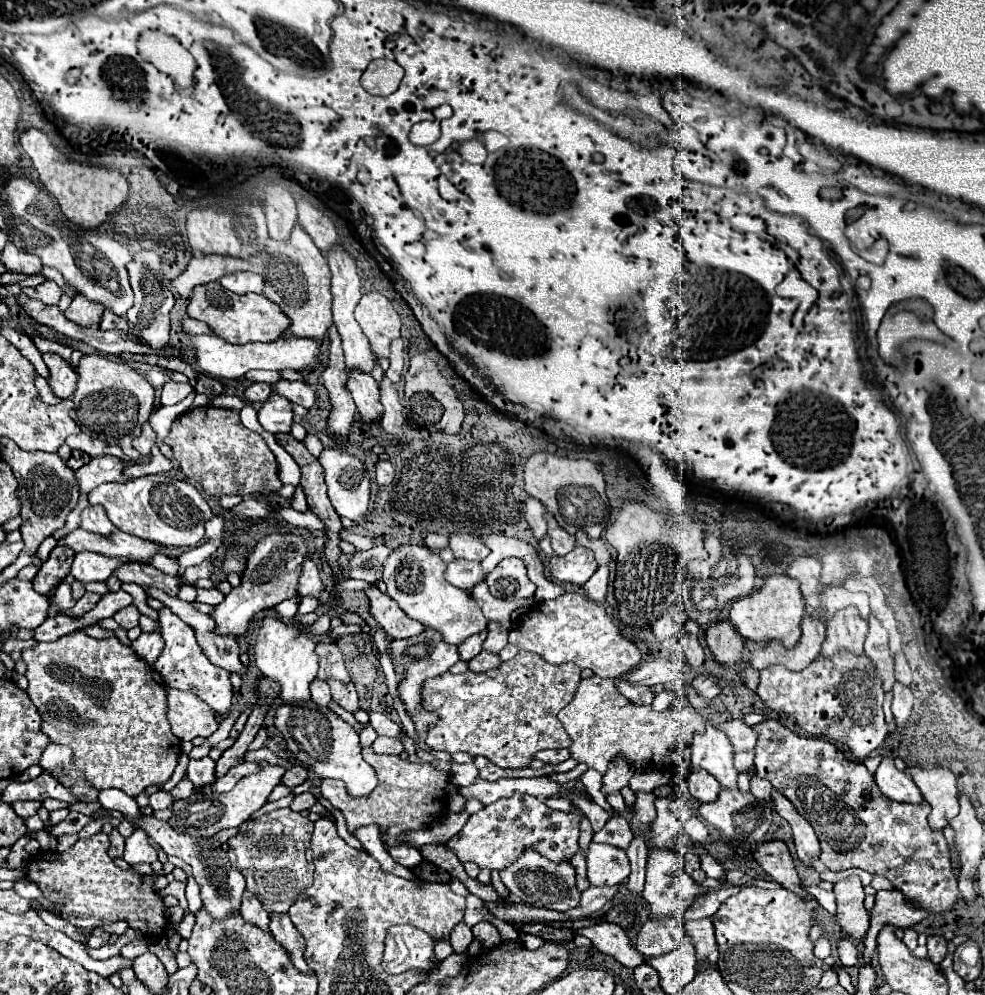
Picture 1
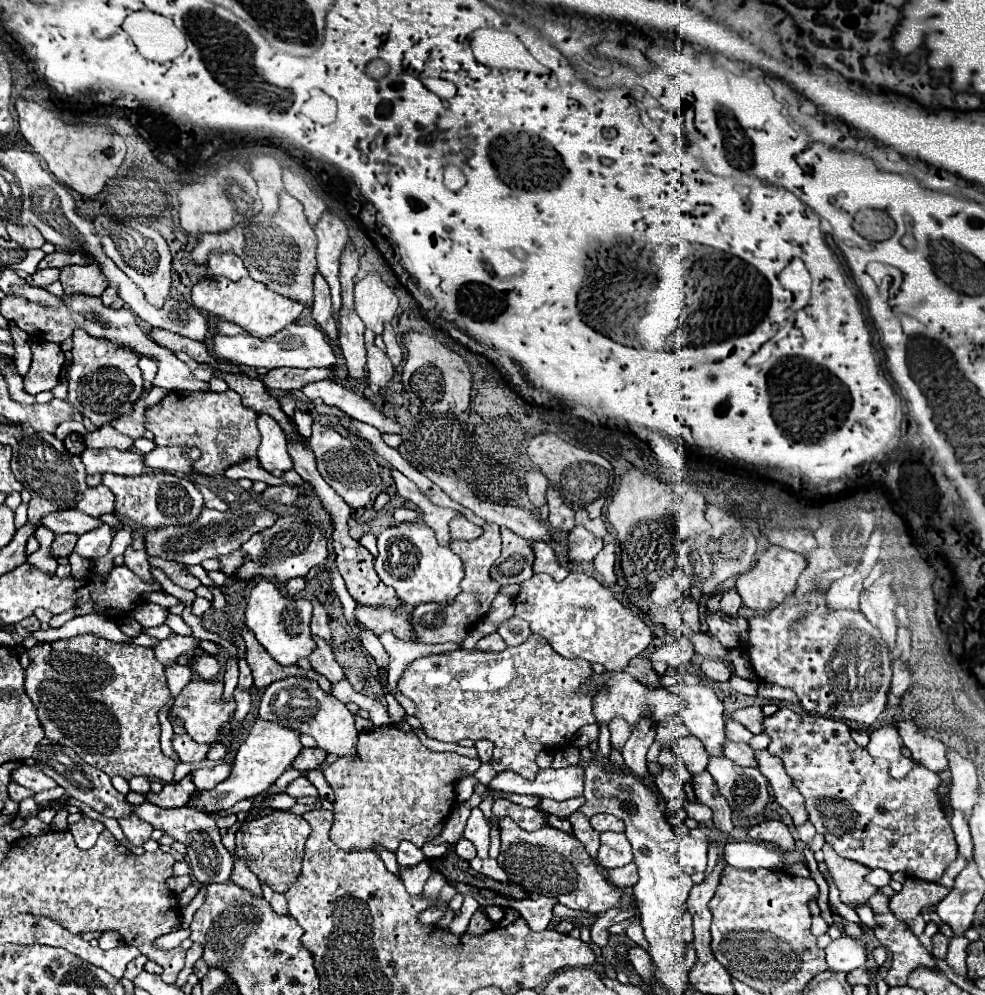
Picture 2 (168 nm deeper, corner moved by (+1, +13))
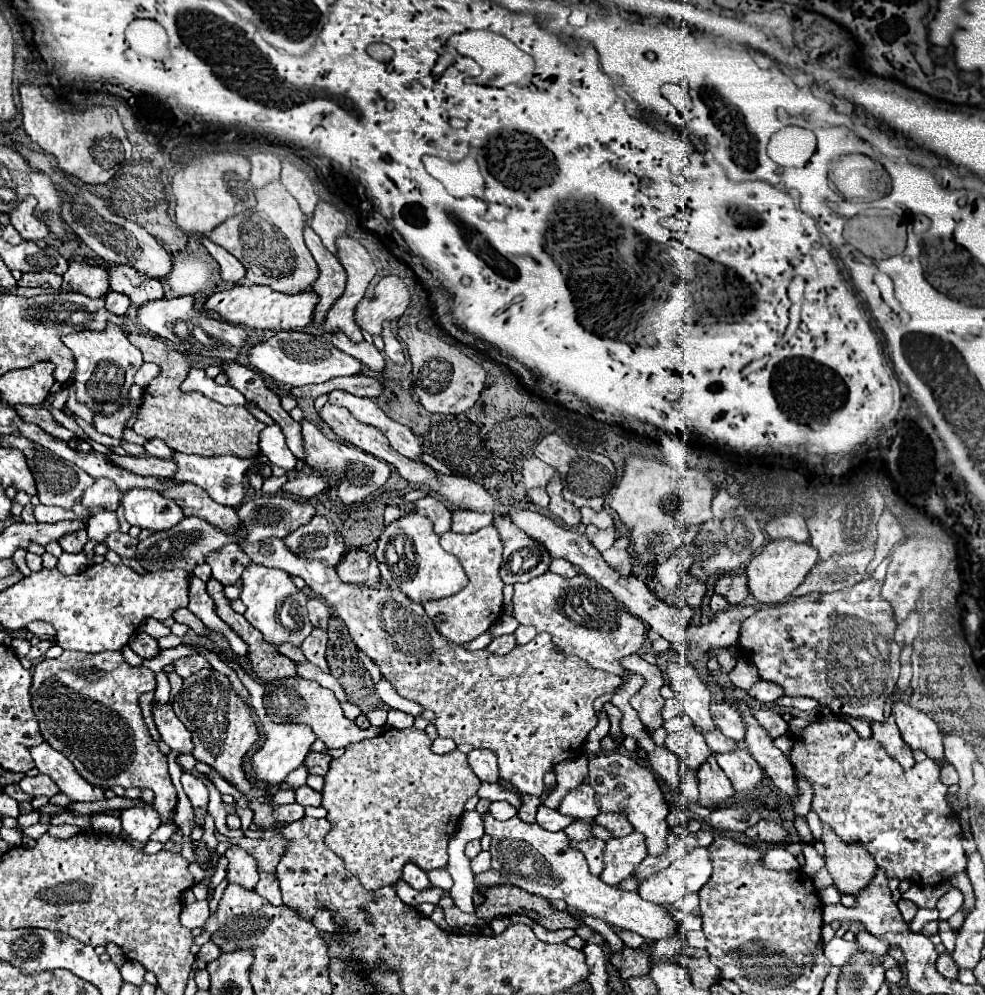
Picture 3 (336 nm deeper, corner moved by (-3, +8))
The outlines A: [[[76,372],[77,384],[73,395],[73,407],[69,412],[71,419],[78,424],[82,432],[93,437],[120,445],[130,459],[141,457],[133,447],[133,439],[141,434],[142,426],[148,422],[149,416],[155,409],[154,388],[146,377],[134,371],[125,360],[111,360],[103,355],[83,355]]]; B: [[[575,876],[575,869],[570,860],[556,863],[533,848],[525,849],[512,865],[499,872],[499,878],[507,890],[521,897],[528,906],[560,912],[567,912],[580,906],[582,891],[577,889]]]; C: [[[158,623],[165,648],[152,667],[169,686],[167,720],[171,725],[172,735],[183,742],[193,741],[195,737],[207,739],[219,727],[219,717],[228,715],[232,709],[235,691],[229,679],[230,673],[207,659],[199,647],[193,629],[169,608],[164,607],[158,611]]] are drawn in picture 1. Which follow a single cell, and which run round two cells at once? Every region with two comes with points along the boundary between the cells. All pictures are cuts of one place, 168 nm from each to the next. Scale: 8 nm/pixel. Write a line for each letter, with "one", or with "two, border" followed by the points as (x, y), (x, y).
A: one
B: one
C: two, border (169, 687), (193, 692), (218, 717)

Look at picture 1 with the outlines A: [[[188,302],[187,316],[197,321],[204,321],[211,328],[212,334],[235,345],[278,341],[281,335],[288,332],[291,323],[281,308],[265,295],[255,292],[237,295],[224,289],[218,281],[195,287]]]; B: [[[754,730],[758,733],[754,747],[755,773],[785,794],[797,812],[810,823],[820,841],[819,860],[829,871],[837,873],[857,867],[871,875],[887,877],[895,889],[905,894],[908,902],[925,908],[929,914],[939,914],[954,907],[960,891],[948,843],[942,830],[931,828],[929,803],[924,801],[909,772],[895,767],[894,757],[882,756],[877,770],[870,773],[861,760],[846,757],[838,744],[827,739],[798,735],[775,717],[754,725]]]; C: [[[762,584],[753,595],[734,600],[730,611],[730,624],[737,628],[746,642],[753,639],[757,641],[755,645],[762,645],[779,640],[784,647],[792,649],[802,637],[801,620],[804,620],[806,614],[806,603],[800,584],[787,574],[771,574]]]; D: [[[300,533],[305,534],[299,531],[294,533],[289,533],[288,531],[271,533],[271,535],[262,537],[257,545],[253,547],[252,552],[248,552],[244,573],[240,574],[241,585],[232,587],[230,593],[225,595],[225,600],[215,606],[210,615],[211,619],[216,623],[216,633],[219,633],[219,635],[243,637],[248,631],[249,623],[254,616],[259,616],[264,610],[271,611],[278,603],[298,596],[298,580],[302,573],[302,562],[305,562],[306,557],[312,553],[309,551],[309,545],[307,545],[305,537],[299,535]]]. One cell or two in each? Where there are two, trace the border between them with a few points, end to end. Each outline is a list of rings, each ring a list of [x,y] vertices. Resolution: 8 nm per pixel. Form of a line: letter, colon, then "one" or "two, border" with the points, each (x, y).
A: one
B: two, border (874, 773), (873, 778), (876, 785), (889, 799), (917, 804), (923, 801)
C: one
D: one

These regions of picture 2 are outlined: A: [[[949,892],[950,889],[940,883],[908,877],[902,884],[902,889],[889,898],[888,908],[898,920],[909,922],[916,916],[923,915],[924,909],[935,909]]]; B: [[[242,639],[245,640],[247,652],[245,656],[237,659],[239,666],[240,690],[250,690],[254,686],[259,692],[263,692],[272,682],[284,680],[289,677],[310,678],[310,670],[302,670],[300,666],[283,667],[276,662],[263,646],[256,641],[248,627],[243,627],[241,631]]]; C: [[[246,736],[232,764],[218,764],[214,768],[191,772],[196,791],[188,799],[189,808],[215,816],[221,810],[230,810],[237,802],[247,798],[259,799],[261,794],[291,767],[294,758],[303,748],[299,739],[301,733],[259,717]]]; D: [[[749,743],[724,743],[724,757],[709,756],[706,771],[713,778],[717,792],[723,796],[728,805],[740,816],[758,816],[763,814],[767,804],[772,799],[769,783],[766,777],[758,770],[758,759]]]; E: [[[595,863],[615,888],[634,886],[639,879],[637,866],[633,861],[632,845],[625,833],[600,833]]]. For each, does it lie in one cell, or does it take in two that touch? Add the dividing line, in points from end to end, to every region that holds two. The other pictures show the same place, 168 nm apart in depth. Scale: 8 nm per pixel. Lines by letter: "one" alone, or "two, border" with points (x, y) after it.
A: one
B: two, border (244, 656), (250, 669), (253, 685)
C: two, border (233, 763), (230, 774), (226, 779), (210, 789), (196, 791)
D: two, border (724, 757), (728, 757), (740, 765), (757, 768)
E: two, border (632, 861), (619, 867), (609, 868), (605, 872)

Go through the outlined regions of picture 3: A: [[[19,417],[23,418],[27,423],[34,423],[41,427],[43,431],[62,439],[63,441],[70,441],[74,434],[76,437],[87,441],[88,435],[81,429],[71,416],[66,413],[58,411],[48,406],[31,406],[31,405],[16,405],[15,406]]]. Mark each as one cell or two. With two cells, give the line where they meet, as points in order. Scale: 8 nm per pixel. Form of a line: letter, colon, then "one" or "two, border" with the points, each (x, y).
A: two, border (47, 406), (55, 420), (75, 433)

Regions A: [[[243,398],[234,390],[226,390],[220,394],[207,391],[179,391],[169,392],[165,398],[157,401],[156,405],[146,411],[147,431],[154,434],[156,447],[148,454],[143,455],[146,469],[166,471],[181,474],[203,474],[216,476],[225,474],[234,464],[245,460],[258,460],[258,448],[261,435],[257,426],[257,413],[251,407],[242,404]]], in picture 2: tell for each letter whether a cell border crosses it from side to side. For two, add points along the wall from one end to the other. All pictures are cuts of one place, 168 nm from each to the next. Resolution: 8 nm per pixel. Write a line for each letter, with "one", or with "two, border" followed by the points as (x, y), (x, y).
A: two, border (156, 445), (194, 447), (199, 452), (199, 456), (191, 464), (194, 472)

